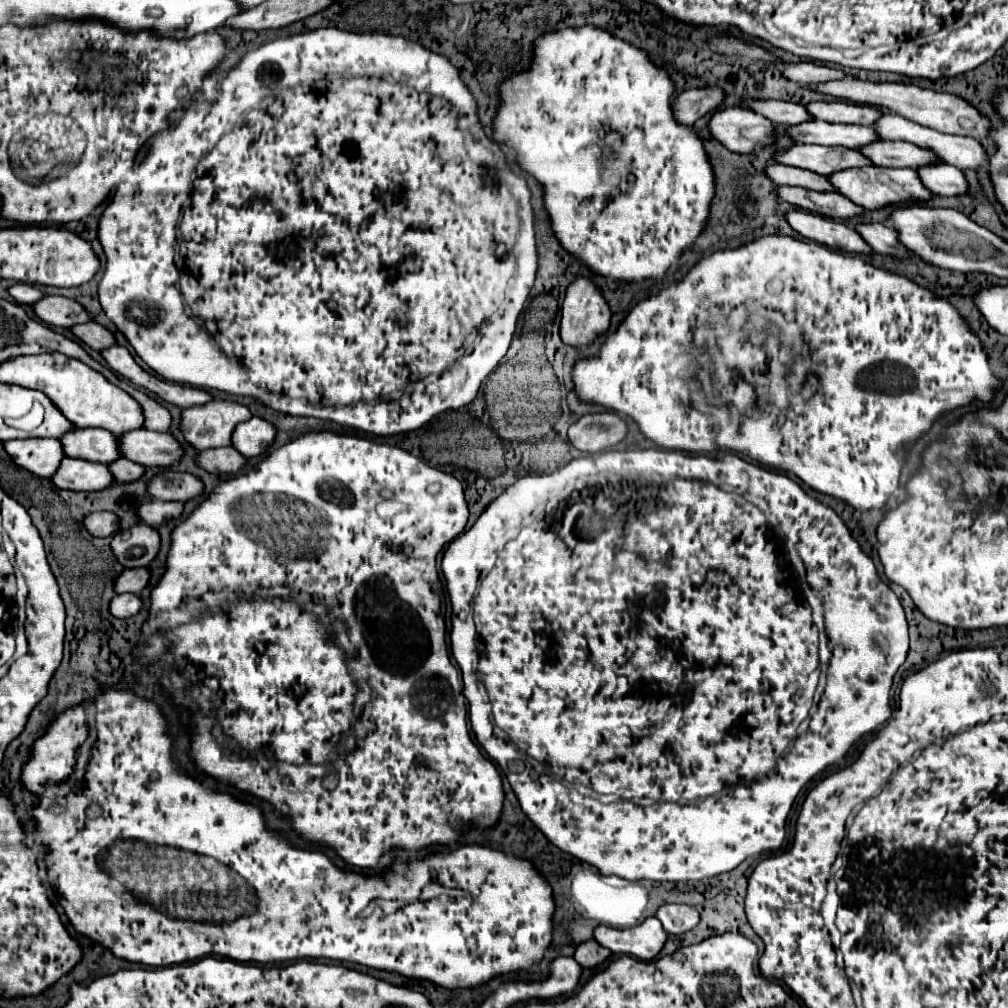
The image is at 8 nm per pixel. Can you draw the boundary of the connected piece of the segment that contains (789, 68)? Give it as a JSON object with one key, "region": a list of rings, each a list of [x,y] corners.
{"region":[[[797,62],[797,64],[787,64],[783,68],[783,76],[787,80],[793,80],[797,84],[815,84],[815,82],[827,82],[827,80],[839,80],[845,74],[835,68],[825,68],[825,66],[815,66],[811,62]]]}

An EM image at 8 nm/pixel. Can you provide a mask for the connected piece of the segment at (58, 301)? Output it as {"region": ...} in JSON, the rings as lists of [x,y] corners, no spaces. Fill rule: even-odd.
{"region":[[[43,296],[33,304],[33,312],[39,320],[61,328],[69,328],[91,320],[79,302],[63,296]]]}

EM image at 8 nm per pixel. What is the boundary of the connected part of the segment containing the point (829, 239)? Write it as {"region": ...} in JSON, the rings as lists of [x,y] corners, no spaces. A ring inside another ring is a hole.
{"region":[[[789,210],[785,214],[785,220],[793,230],[797,230],[801,236],[815,240],[827,248],[835,248],[841,252],[855,252],[855,254],[869,254],[871,248],[865,246],[863,238],[855,234],[853,228],[835,222],[831,218],[805,212],[805,210]]]}

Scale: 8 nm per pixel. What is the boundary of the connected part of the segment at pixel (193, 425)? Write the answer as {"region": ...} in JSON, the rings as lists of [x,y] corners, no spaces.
{"region":[[[211,400],[181,412],[183,438],[197,450],[231,446],[231,434],[239,422],[251,416],[247,406],[229,400]]]}

